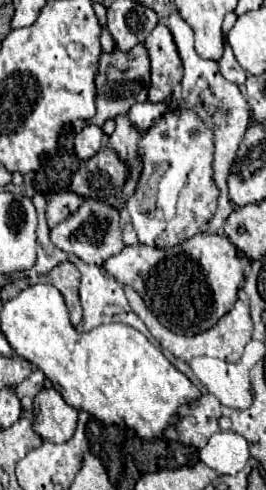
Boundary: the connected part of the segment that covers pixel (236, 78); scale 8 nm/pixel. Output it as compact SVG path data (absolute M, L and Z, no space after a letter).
M230 46L224 48L224 56L220 58L218 68L220 68L220 74L222 74L228 82L234 82L234 84L238 84L238 86L244 84L244 80L246 80L246 72L244 72L242 66L236 62L236 58L234 58Z

